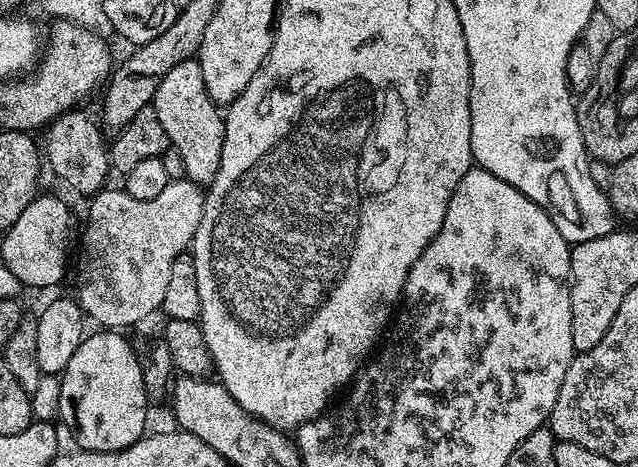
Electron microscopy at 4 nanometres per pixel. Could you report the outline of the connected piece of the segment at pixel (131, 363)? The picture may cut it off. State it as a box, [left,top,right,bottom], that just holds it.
[58,332,148,451]

